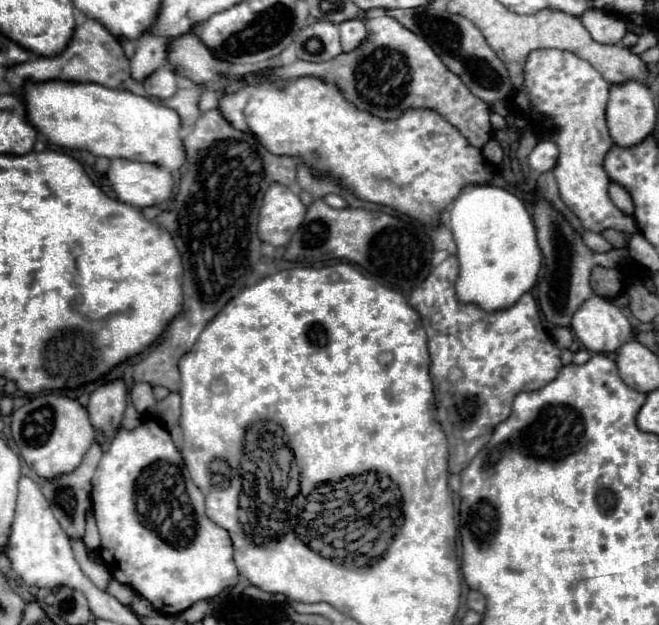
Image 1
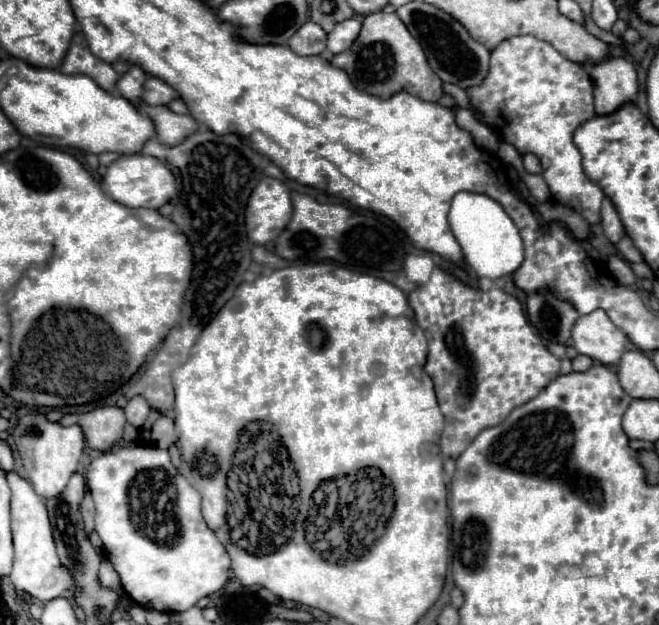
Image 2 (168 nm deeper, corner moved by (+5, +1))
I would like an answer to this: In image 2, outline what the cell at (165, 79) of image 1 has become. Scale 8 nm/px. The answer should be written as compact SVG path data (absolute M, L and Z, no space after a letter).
M149 75L149 79L143 85L143 95L141 99L147 105L167 105L175 97L175 89L167 85L163 79Z

